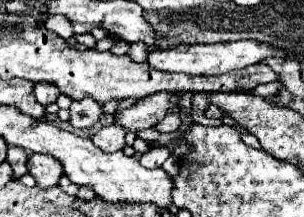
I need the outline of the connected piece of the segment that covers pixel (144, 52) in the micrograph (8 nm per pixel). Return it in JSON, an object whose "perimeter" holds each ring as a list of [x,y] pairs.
{"perimeter":[[[141,41],[132,43],[128,55],[136,62],[145,62],[148,57],[148,47]]]}

